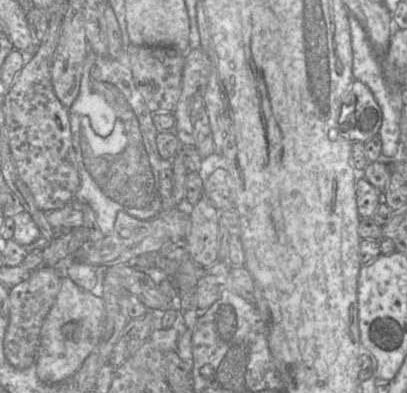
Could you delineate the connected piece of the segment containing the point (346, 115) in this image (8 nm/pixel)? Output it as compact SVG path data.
M354 80L348 94L342 99L338 128L353 142L366 143L378 135L382 124L382 111L370 89Z

